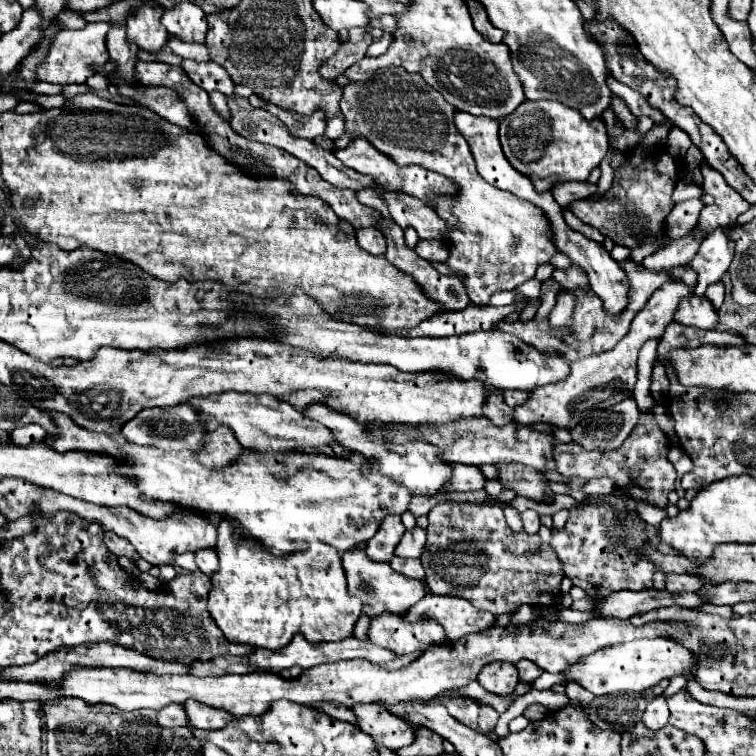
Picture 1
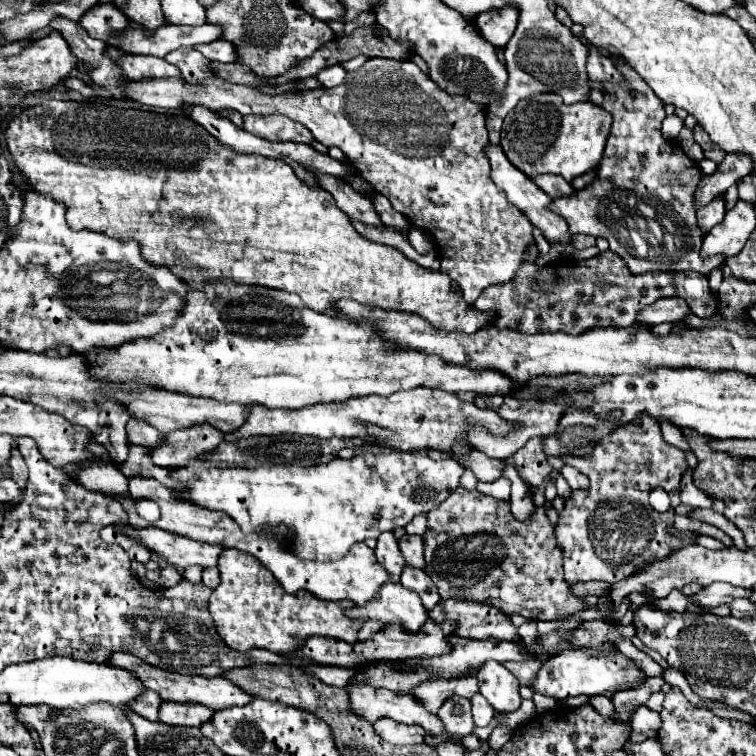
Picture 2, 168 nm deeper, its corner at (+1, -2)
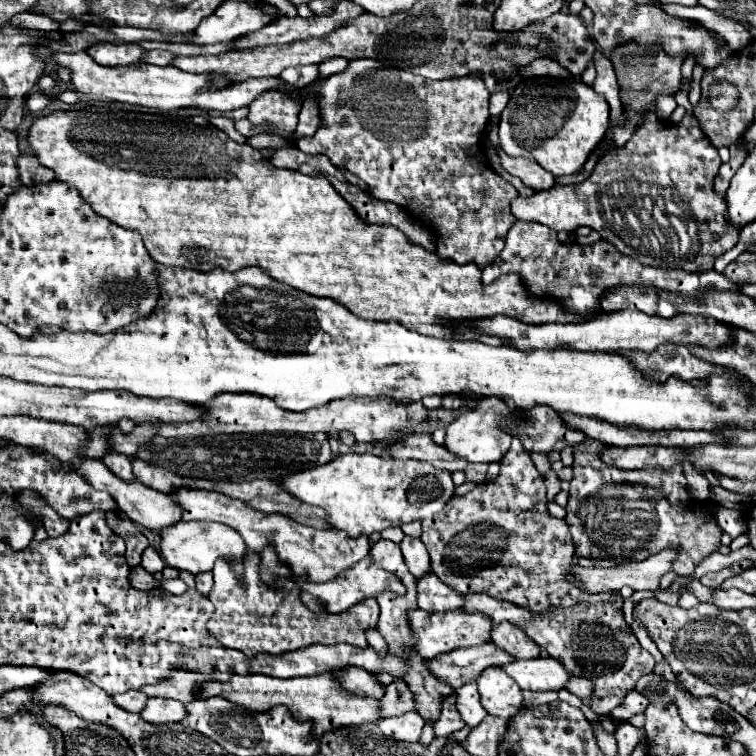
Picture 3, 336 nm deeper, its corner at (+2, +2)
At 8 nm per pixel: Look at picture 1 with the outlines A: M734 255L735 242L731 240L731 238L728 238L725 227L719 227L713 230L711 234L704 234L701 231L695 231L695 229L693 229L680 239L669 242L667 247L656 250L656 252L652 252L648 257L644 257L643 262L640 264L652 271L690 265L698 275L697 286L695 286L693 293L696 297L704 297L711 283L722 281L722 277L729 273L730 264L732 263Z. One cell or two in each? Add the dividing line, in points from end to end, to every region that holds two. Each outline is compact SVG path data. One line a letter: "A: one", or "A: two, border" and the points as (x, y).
A: two, border (706, 234), (698, 249), (689, 264)

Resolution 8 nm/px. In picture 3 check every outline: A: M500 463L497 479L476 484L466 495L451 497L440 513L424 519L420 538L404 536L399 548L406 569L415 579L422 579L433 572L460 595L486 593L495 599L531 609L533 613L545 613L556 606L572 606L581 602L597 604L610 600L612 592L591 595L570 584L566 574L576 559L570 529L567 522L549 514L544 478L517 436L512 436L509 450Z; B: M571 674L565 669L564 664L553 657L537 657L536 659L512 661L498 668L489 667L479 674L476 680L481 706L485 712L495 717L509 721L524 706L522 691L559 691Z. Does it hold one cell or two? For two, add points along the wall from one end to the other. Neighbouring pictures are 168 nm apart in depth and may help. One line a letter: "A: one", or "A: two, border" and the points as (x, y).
A: two, border (420, 538), (419, 540), (428, 553), (430, 569), (432, 571)
B: two, border (498, 667), (511, 678), (522, 690)

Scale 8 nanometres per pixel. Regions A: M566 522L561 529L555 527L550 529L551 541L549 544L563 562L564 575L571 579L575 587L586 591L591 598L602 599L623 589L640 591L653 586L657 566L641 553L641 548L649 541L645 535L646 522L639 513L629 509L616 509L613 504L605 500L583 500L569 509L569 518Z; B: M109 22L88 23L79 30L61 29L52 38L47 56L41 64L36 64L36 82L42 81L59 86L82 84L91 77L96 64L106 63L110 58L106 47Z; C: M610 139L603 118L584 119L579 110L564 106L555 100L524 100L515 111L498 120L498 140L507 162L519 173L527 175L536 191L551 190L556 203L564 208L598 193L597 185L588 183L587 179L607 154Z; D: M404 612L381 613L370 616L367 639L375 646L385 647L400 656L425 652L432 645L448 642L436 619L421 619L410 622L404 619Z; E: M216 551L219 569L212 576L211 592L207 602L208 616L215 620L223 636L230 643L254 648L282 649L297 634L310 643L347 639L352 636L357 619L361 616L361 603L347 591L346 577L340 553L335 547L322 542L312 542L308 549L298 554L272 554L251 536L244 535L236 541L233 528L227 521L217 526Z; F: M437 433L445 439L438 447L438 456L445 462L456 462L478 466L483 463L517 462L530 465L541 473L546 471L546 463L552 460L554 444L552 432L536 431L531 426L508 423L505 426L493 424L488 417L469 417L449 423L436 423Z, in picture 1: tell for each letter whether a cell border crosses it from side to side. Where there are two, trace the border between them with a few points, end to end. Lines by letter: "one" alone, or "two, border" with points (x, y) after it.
A: one
B: one
C: two, border (586, 181), (570, 180), (558, 182), (552, 190)
D: one
E: one
F: one

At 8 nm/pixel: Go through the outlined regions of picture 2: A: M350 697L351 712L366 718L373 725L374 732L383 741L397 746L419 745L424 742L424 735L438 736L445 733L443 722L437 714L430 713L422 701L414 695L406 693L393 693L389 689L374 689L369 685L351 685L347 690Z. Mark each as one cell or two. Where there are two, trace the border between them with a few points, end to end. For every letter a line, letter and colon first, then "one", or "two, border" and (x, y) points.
A: two, border (370, 723), (377, 718), (387, 716), (402, 723), (418, 724), (426, 732)

